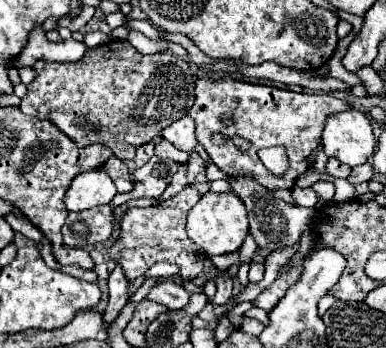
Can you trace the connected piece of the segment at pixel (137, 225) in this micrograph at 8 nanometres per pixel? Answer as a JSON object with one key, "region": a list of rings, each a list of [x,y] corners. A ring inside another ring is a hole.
{"region":[[[186,185],[178,195],[174,195],[170,201],[164,201],[162,205],[152,205],[146,209],[130,209],[126,211],[126,215],[122,217],[122,229],[120,229],[120,239],[112,245],[110,249],[110,257],[118,263],[122,263],[124,275],[134,281],[138,277],[142,277],[154,263],[160,261],[168,261],[180,267],[178,277],[182,281],[192,281],[198,277],[198,273],[204,267],[202,257],[206,259],[206,253],[194,245],[194,241],[188,239],[184,227],[186,227],[186,213],[190,207],[194,207],[198,203],[202,195]]]}

